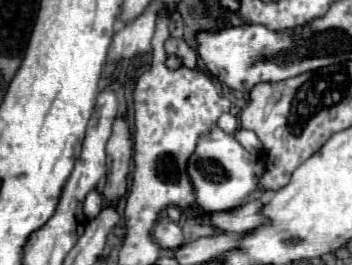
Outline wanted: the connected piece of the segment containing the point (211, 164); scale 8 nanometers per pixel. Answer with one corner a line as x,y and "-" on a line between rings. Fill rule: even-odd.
213,127
199,139
197,149
189,159
187,173
193,181
195,197
201,209
231,211
239,207
251,193
257,191
259,177
263,175
263,161
247,153
233,135
221,131
219,127
-
253,165
255,165
255,183
253,183

